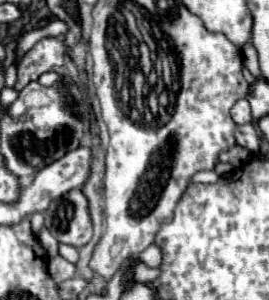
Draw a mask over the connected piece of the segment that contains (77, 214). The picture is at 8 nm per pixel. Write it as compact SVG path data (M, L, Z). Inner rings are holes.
M80 189L54 199L44 211L44 227L58 243L84 247L92 239L92 223L88 215L88 201Z

